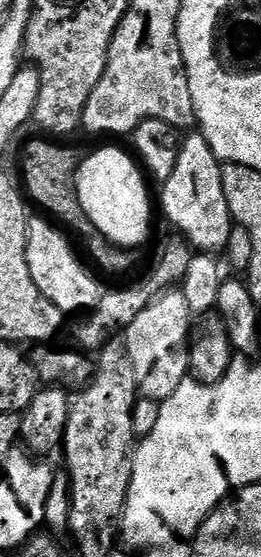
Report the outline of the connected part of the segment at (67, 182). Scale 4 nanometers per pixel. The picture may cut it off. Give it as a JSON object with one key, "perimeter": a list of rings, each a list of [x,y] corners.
{"perimeter":[[[36,138],[33,142],[28,142],[24,146],[24,159],[21,160],[20,166],[24,169],[24,182],[22,181],[22,186],[26,191],[27,197],[33,203],[36,201],[45,210],[45,212],[43,211],[45,215],[53,214],[53,216],[48,216],[55,219],[61,227],[69,226],[84,241],[84,246],[88,249],[89,256],[102,269],[122,269],[125,251],[121,247],[114,245],[114,243],[109,242],[106,236],[102,236],[102,232],[98,232],[98,228],[94,228],[90,216],[86,216],[86,212],[82,208],[82,200],[78,200],[78,192],[76,191],[78,157],[76,158],[75,152],[70,147],[59,146],[56,143],[59,141],[48,141],[52,142],[43,142],[42,139]]]}

